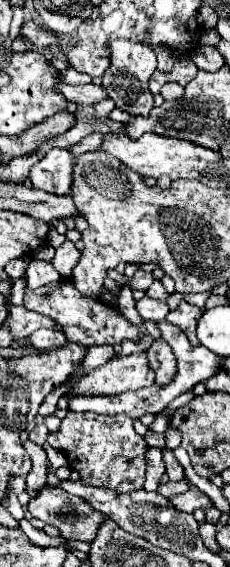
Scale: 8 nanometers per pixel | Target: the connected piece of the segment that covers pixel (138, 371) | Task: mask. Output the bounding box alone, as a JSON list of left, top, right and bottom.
[63,353,155,399]

